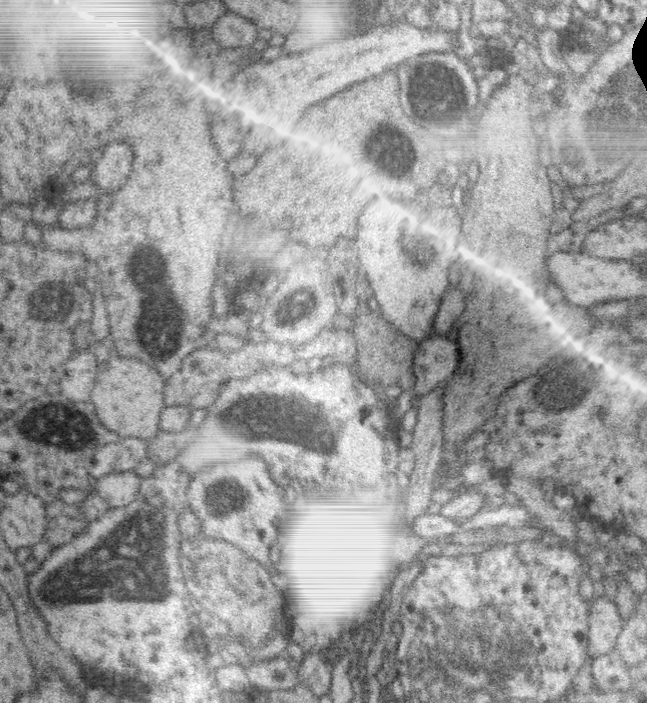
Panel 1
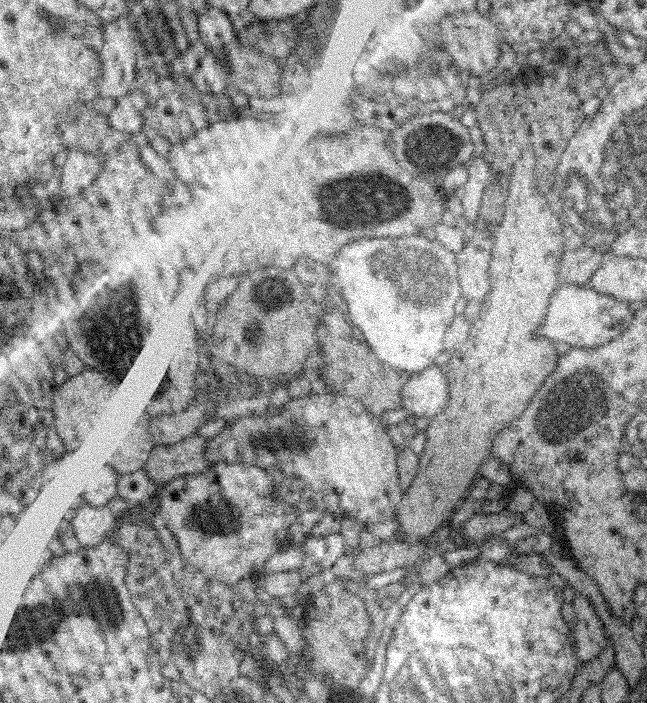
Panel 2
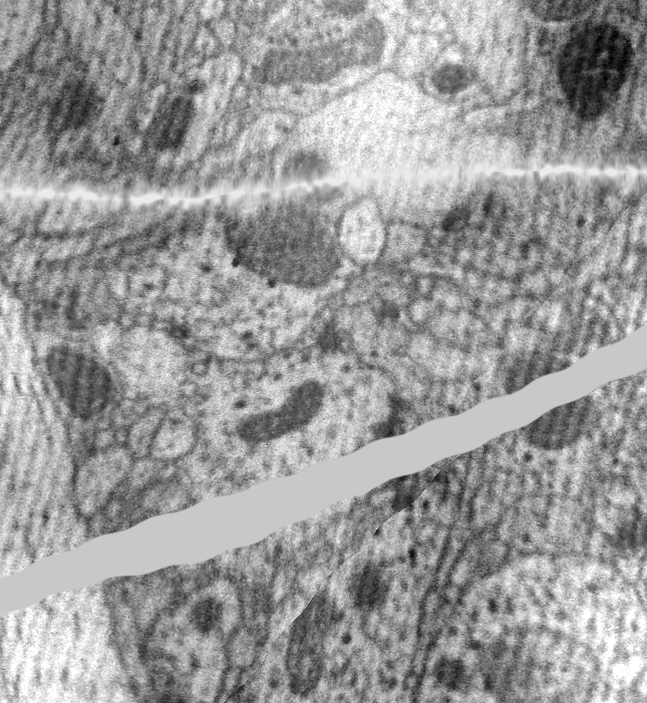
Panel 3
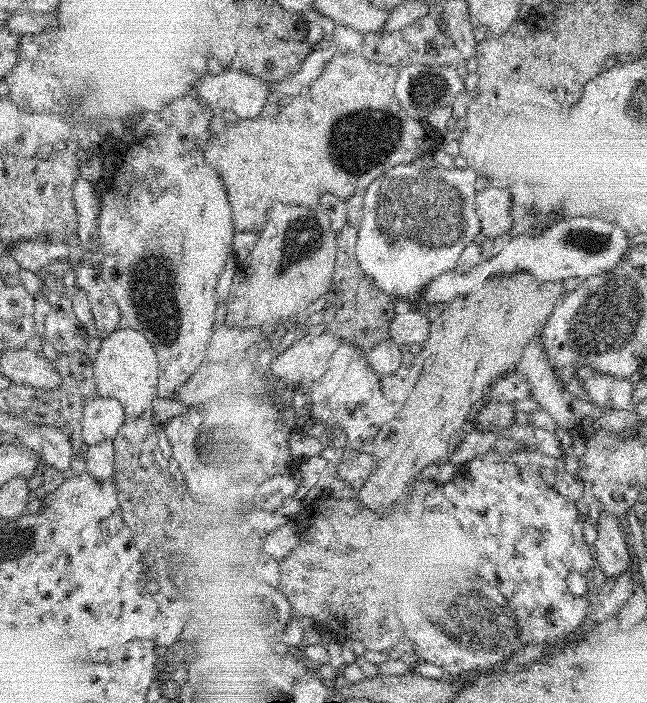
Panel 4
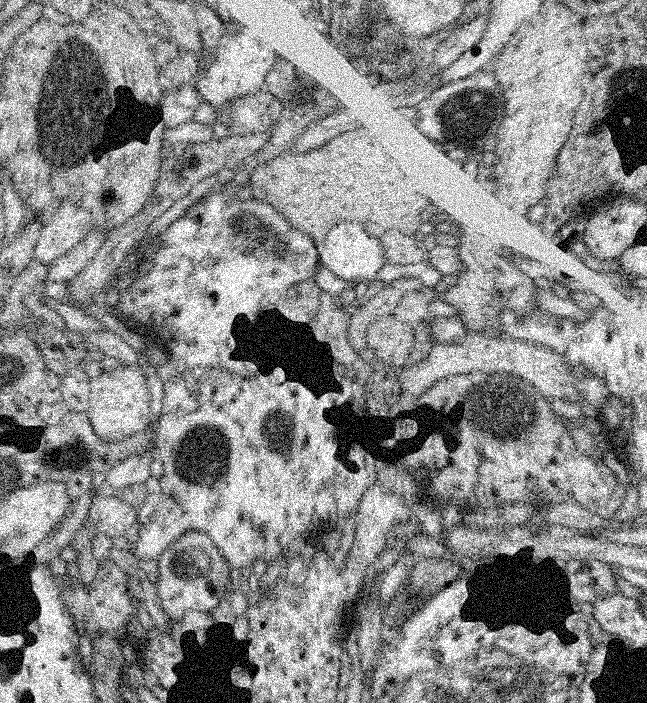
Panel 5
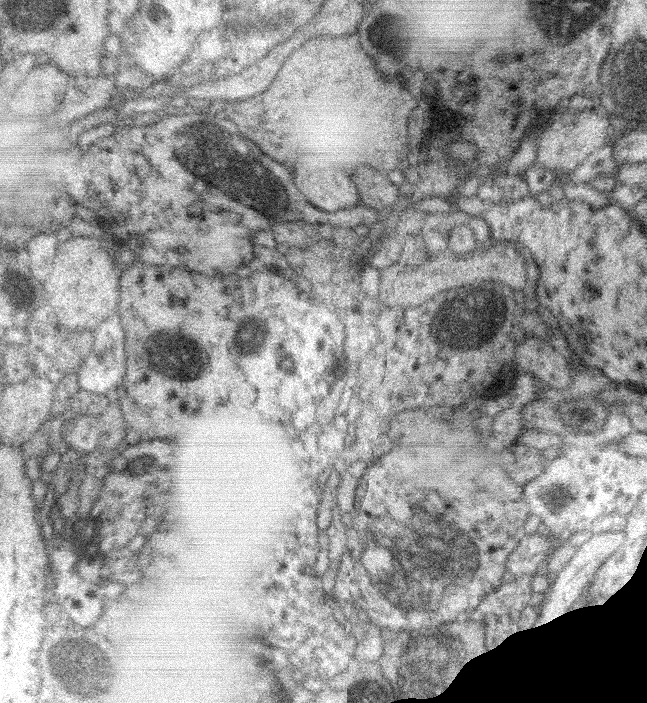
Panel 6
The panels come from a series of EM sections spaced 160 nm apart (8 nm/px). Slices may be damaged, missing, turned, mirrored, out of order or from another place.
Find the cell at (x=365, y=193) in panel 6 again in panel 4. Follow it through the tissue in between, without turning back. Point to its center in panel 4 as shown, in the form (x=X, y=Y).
(x=491, y=206)

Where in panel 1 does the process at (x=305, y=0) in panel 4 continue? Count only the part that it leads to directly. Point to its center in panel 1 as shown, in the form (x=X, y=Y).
(x=231, y=31)

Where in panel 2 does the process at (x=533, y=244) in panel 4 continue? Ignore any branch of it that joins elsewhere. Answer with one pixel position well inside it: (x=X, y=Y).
(x=578, y=315)

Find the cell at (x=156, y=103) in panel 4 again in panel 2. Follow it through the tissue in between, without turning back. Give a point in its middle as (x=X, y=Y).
(x=81, y=168)

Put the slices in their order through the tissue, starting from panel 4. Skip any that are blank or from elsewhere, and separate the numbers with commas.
4, 2, 1, 5, 6, 3

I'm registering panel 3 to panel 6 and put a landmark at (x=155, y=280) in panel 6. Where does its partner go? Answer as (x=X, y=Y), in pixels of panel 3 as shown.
(x=223, y=368)

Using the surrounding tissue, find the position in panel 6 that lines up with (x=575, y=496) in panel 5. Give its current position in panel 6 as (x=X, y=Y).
(x=547, y=386)

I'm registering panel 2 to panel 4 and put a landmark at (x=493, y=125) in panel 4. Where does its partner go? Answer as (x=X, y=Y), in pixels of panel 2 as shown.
(x=489, y=181)

